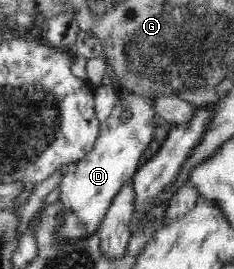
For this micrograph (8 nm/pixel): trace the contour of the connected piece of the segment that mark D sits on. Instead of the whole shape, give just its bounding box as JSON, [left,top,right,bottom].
[57,92,157,241]

